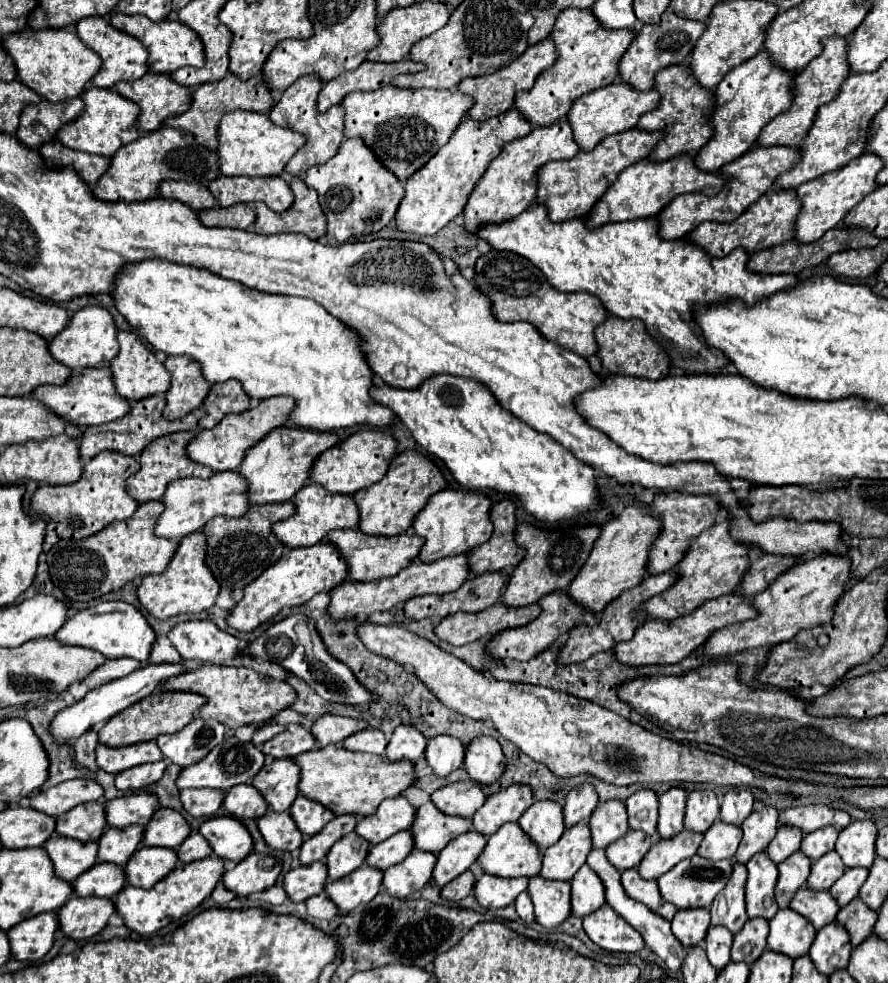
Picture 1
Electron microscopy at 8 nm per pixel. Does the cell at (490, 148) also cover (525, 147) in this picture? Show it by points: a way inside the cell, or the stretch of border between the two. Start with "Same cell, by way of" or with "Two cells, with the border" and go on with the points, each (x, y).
Two cells, with the border (464, 213), (468, 196), (471, 195), (476, 184), (485, 175), (489, 163), (501, 153), (503, 147), (509, 141), (529, 135), (534, 126)

